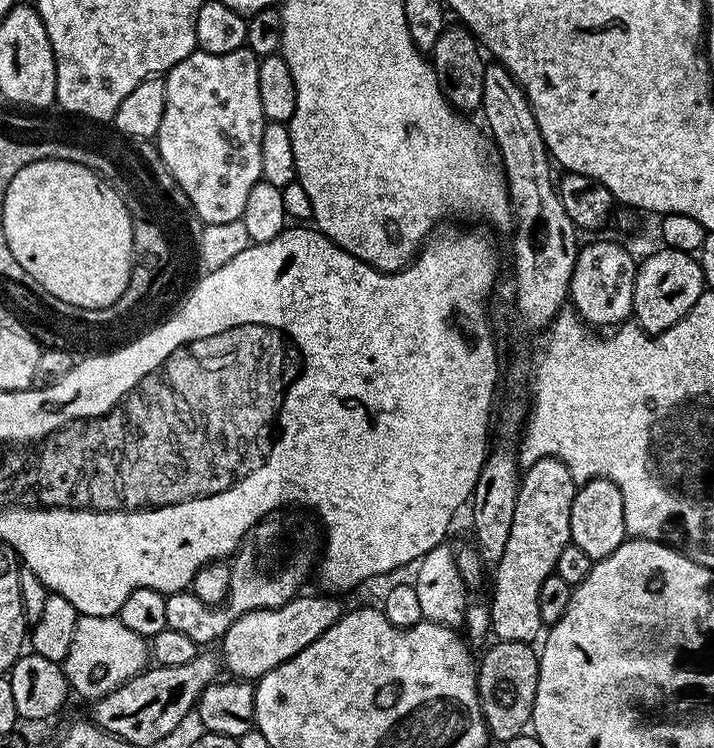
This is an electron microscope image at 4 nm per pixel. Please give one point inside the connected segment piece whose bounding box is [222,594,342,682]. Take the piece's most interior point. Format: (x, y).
(262, 638)

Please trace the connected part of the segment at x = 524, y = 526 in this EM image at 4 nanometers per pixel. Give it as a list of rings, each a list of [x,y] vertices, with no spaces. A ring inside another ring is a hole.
[[[539,460],[523,469],[506,550],[502,550],[502,558],[494,565],[496,585],[492,588],[490,611],[491,635],[496,640],[532,642],[536,635],[541,635],[538,590],[542,590],[542,582],[546,582],[546,578],[554,575],[558,558],[572,539],[570,506],[576,497],[577,487],[576,479],[560,460]]]

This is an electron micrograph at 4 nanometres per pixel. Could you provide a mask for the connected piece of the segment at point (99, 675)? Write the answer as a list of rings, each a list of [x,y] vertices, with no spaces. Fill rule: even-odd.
[[[80,616],[74,626],[74,642],[70,642],[70,654],[63,662],[64,675],[68,678],[71,691],[80,696],[89,696],[95,702],[114,690],[119,684],[125,684],[132,676],[144,671],[150,660],[150,644],[145,637],[134,634],[116,616]]]

